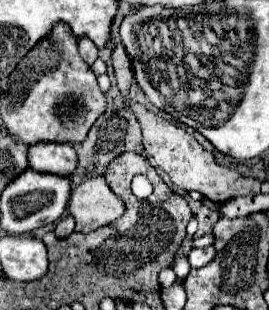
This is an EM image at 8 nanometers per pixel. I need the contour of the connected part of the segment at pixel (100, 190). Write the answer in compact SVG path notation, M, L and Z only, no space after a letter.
M87 178L71 196L69 212L75 218L75 232L87 234L123 214L123 202L109 190L105 178Z

